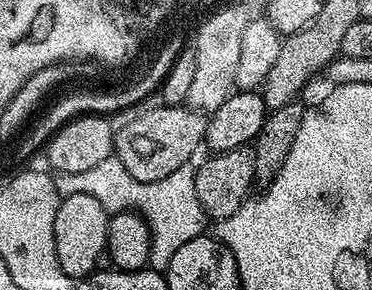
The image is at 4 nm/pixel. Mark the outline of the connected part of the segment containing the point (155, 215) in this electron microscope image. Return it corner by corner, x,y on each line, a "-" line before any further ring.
111,155
104,162
92,166
92,170
84,170
80,174
60,172
54,176
54,185
59,197
72,194
92,194
100,206
108,213
137,212
150,227
150,263
155,272
165,273
169,262
175,257
176,250
192,238
203,235
207,231
208,217
200,206
200,198
196,198
196,171
193,163
180,166
180,170
172,170
168,178
160,178
156,182
140,182
124,170
124,164
118,157

